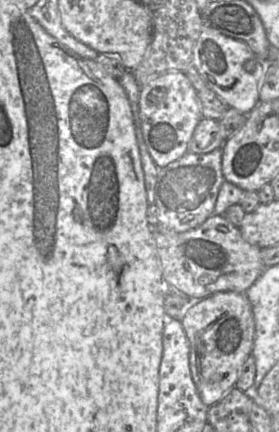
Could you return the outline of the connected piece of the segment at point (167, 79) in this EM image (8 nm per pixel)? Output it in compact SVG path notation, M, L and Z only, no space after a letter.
M166 71L154 76L146 84L140 86L139 116L147 150L158 168L167 166L189 151L189 142L197 124L203 117L197 92L185 72L181 71Z

